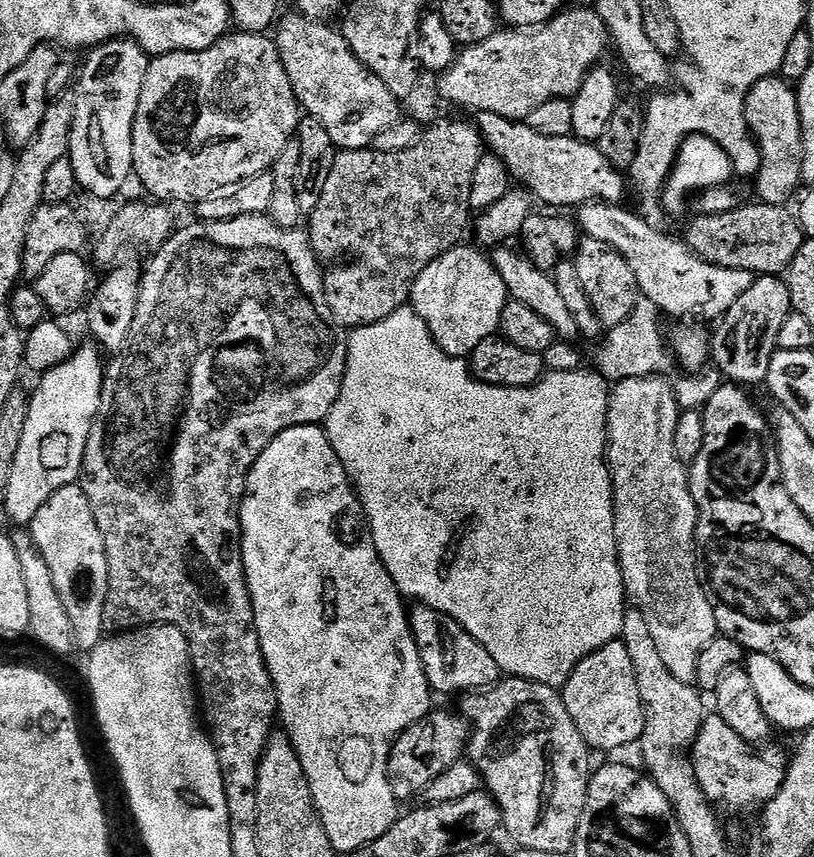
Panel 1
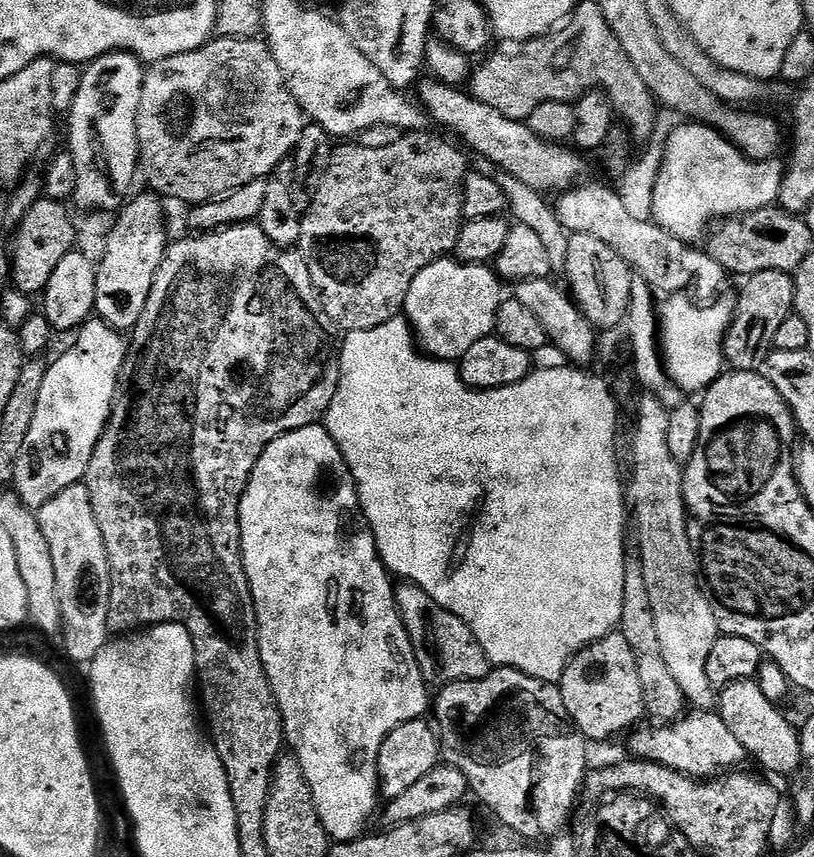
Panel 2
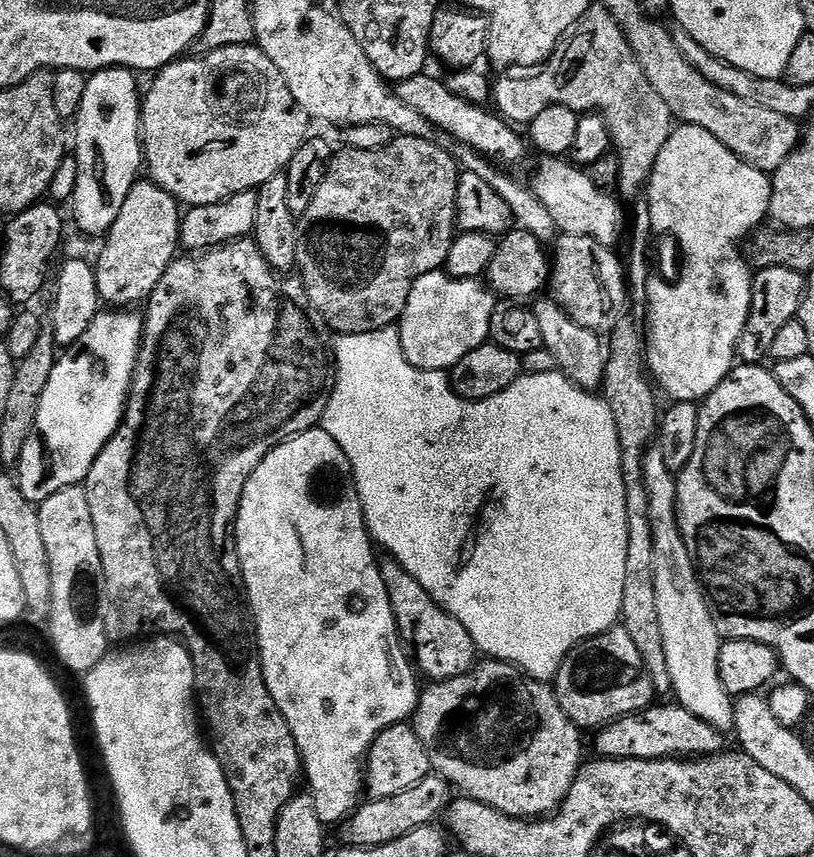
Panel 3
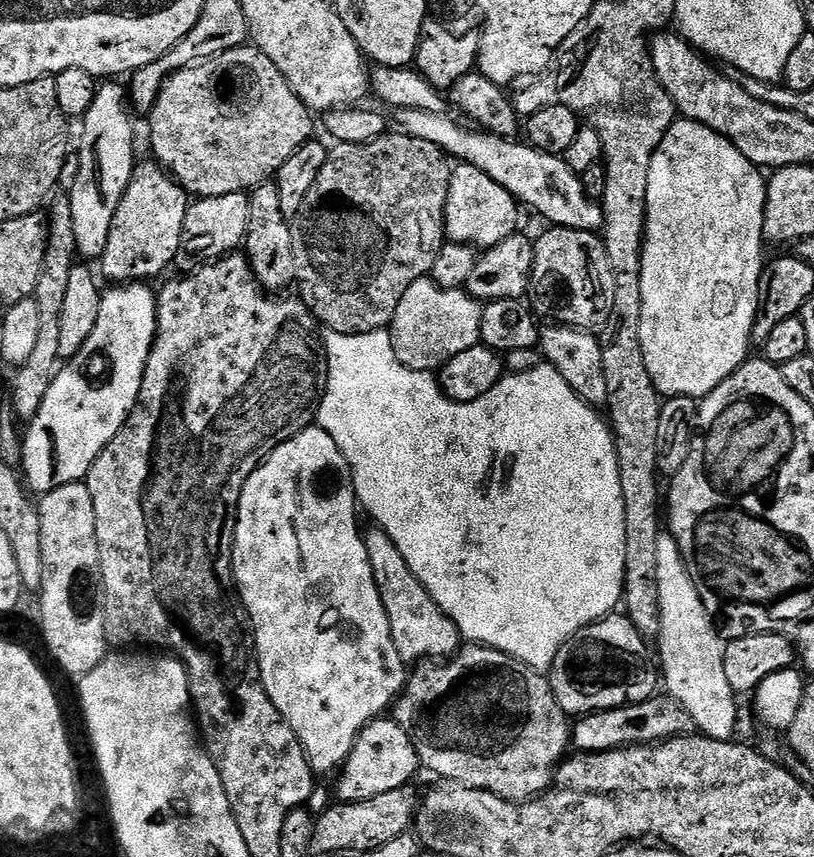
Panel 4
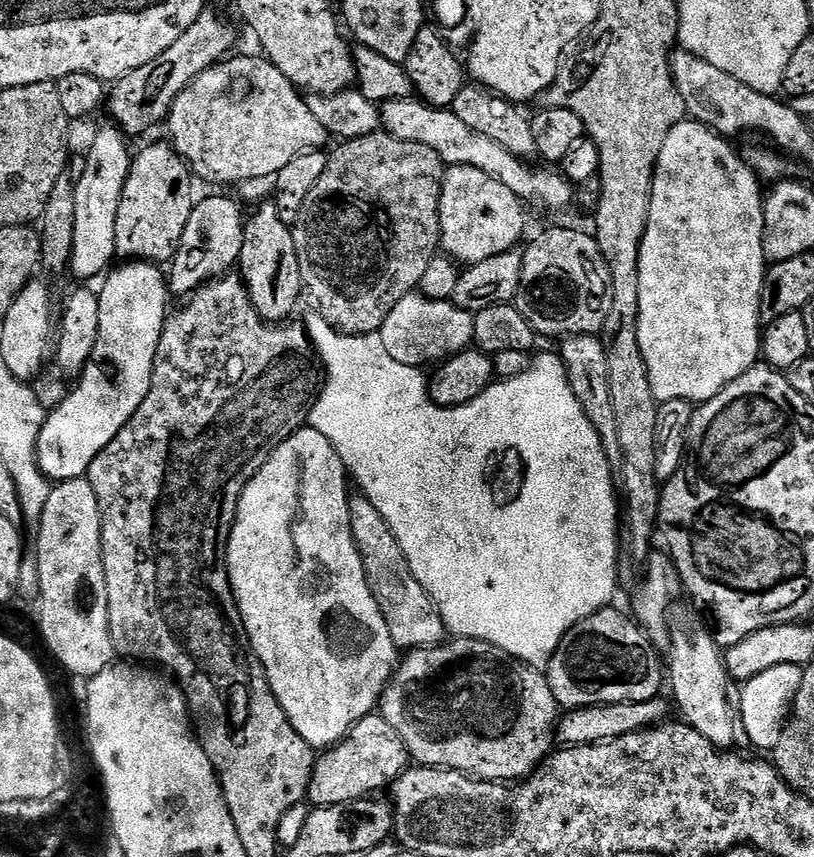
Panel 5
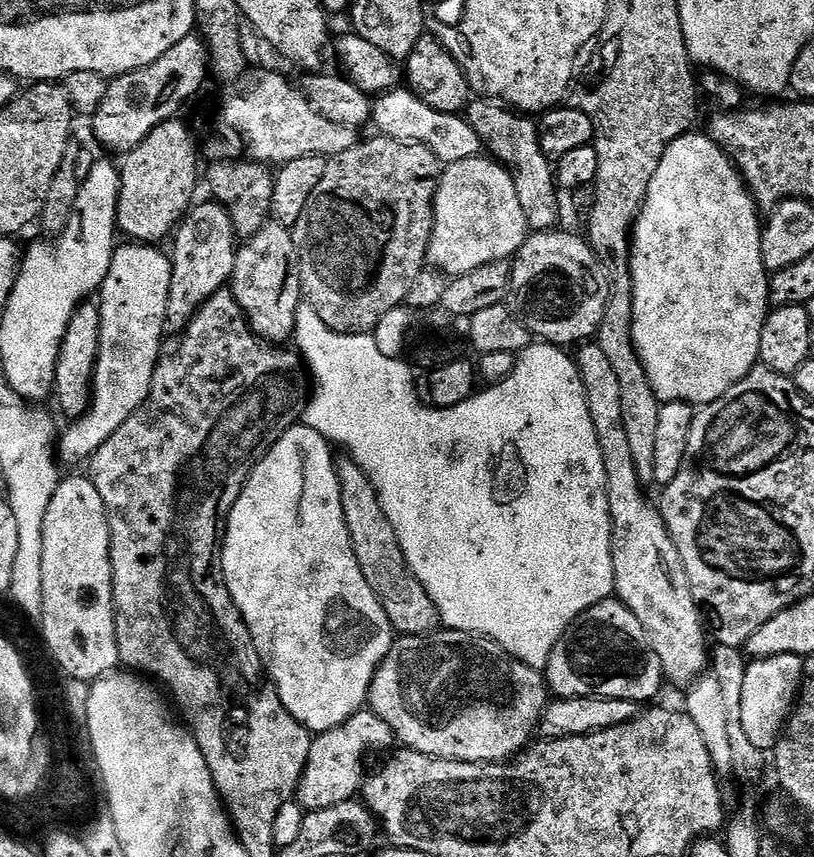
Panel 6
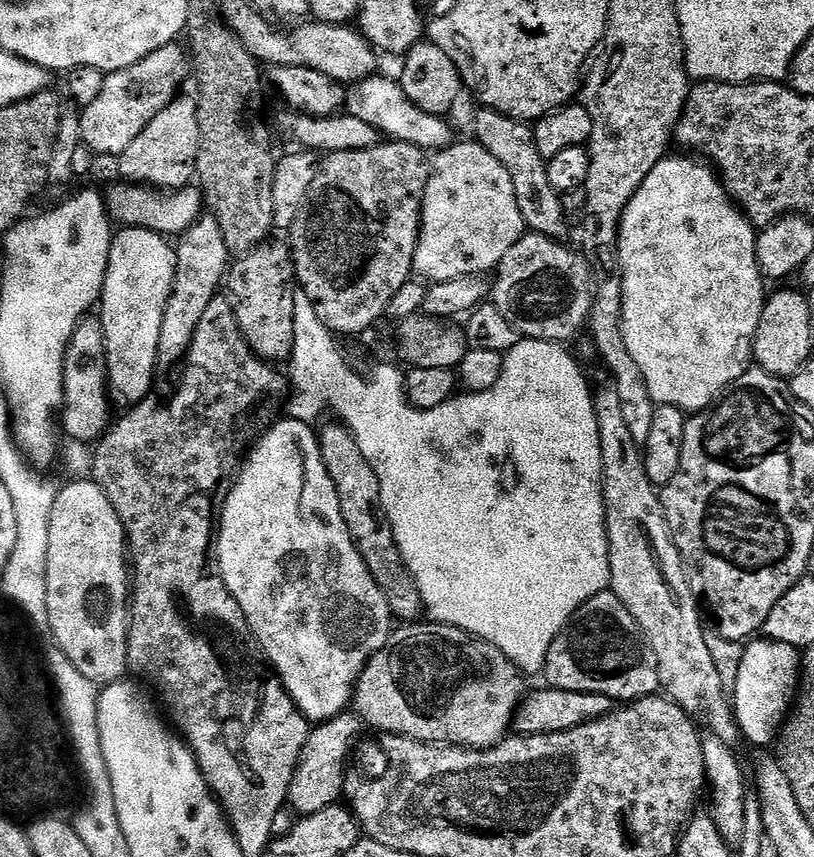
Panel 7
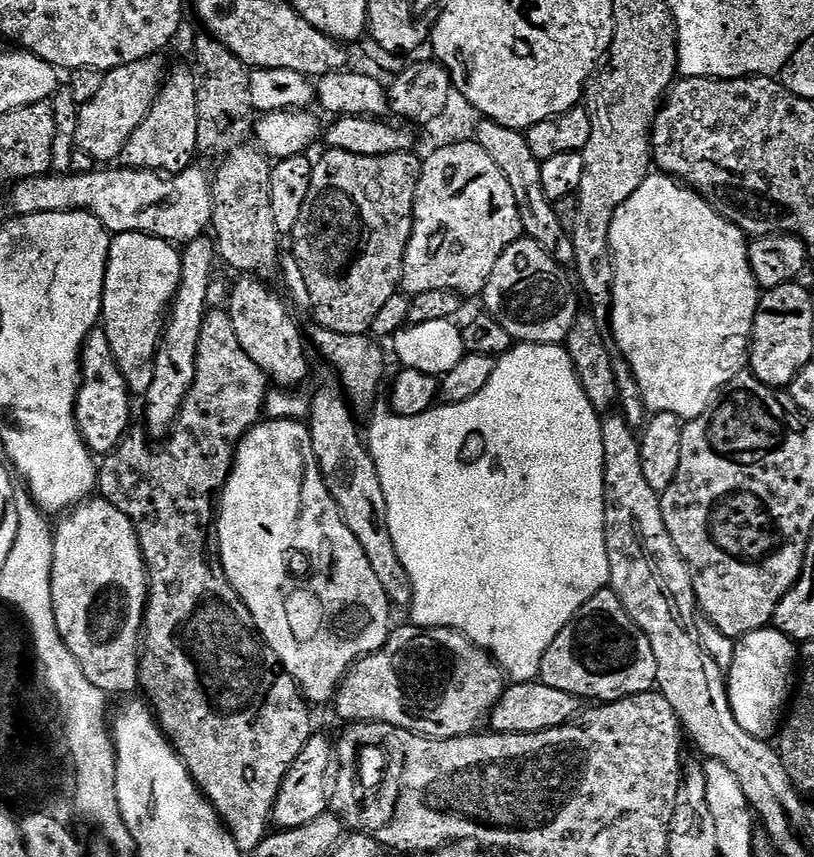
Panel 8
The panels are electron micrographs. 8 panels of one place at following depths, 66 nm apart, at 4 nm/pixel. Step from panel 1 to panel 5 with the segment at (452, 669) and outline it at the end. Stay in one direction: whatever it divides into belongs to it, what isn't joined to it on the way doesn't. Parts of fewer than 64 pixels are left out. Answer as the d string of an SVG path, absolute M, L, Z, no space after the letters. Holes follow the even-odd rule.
M363 494L349 495L350 502L350 528L354 534L354 542L358 546L358 552L362 554L362 564L366 570L366 580L370 582L370 590L386 618L386 627L390 629L390 638L395 642L397 649L411 650L414 648L433 648L436 644L443 644L446 639L446 629L442 622L442 614L434 606L430 594L414 578L410 570L410 562L406 562L406 554L402 554L402 546L398 546L398 538L394 538L394 530L386 526L386 518L378 514L378 506L370 502L370 498Z

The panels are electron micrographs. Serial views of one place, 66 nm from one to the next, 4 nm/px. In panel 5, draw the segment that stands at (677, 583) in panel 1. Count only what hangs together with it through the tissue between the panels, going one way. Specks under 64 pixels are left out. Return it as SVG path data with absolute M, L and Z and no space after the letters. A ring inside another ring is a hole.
M688 620L685 622L685 624L680 624L671 629L670 632L670 653L672 652L672 665L667 665L666 672L667 675L670 677L670 684L672 680L672 696L671 699L674 701L676 699L676 704L678 707L680 707L680 712L682 715L683 723L688 724L691 728L694 730L698 730L698 734L702 734L702 738L707 738L708 741L712 745L714 745L715 748L721 749L721 750L728 750L731 749L734 745L734 720L737 718L737 713L732 710L730 706L730 701L727 698L727 688L730 685L730 677L728 674L728 668L724 664L724 652L722 651L719 644L716 643L715 635L707 627L699 628L698 625L695 624L694 621Z

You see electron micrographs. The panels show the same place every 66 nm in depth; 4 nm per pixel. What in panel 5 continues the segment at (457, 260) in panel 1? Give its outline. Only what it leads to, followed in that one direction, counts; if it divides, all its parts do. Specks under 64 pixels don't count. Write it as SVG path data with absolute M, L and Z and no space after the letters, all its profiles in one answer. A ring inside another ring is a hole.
M419 291L411 292L390 314L386 314L386 322L382 322L378 335L382 338L382 346L386 346L386 354L394 358L402 366L423 369L424 364L439 365L450 356L456 356L473 343L473 313L462 310L451 300L431 300L421 296Z

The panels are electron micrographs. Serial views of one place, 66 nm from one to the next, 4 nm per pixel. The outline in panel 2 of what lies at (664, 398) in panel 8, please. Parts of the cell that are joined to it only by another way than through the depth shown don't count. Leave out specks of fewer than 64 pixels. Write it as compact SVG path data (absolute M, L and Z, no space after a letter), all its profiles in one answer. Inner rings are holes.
M680 122L669 131L664 146L664 161L658 182L654 182L651 219L670 234L696 242L721 218L773 207L784 181L785 165L778 161L749 160L709 124ZM672 294L667 297L668 300L659 305L659 343L662 345L662 357L664 361L664 369L668 372L668 376L681 388L685 394L703 393L715 382L719 376L725 371L726 361L724 359L724 339L728 333L728 327L732 321L732 315L736 313L735 299L728 294L721 295L719 298L713 299L709 308L703 308L695 299L687 300L689 297L684 294Z

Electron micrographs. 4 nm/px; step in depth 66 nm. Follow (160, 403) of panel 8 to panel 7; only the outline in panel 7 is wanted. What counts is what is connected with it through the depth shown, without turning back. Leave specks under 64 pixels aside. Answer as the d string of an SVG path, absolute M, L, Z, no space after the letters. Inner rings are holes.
M211 214L201 215L179 237L176 249L176 273L170 298L166 302L166 314L162 314L162 331L158 334L157 369L172 368L187 356L194 342L194 330L202 322L210 302L221 291L230 267L230 253L226 238L222 238L222 226Z

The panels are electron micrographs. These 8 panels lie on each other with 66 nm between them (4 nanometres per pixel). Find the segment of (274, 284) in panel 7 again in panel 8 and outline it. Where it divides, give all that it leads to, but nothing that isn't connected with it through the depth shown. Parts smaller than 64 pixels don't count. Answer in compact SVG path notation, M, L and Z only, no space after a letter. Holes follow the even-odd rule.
M244 274L232 288L226 310L234 322L234 334L242 342L242 350L250 354L254 366L267 374L269 381L280 390L296 390L308 376L308 356L304 353L306 336L300 333L294 317L288 313L284 300L263 279Z

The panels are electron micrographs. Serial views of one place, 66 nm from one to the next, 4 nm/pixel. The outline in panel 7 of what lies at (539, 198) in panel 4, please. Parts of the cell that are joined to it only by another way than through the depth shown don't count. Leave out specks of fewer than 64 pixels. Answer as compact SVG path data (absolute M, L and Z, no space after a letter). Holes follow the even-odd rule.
M383 74L372 76L371 79L358 82L347 89L346 112L354 118L362 118L366 126L374 126L374 130L378 130L381 137L392 142L413 144L425 150L448 150L454 144L452 128L445 117L418 110L406 98L400 84L395 79L387 80Z

